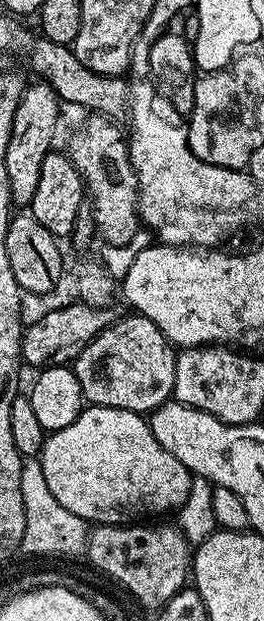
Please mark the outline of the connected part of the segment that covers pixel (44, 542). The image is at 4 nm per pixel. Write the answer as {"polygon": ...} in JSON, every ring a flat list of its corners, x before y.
{"polygon":[[26,457,22,460,20,473,20,493,24,497,24,537,21,550,30,555,74,555,85,552,88,538,87,520,68,513,52,493,48,493,48,481,44,481,42,464,37,458]]}

